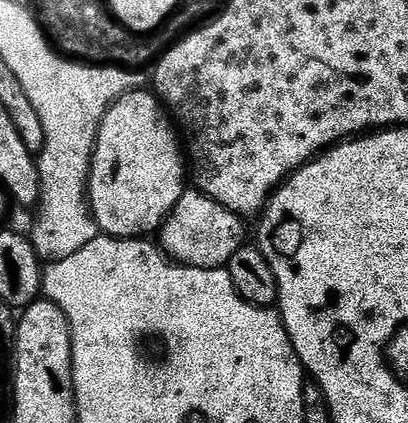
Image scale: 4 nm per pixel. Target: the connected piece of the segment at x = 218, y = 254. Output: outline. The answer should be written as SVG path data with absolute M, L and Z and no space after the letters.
M189 188L165 217L159 231L159 245L168 257L183 266L216 270L224 267L236 250L242 249L241 222L238 215L232 214L198 190Z

